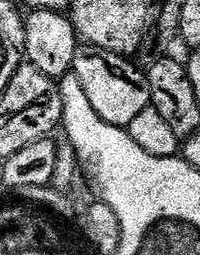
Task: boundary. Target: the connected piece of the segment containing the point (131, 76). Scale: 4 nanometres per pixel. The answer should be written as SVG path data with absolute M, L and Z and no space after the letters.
M79 45L74 57L73 74L80 80L88 104L92 104L96 116L113 126L129 128L132 120L144 112L150 104L150 85L146 79L146 70L138 67L127 55L108 52L108 48Z

